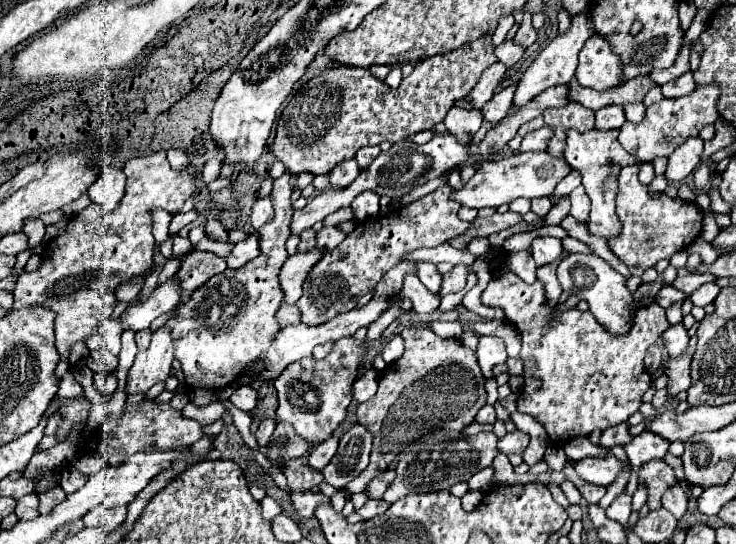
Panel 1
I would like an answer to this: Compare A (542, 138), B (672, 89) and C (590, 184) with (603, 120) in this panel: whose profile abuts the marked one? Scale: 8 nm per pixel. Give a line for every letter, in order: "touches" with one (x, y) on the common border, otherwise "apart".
A: apart
B: apart
C: touches (606, 130)

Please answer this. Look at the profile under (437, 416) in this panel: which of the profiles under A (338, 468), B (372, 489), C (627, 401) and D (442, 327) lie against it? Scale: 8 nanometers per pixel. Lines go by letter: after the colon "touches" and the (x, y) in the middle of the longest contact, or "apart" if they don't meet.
A: touches (369, 454)
B: touches (374, 477)
C: apart
D: touches (440, 336)

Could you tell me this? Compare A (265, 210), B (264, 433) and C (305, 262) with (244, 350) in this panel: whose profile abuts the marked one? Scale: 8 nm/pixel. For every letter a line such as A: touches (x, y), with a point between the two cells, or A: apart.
A: touches (273, 216)
B: apart
C: touches (279, 278)

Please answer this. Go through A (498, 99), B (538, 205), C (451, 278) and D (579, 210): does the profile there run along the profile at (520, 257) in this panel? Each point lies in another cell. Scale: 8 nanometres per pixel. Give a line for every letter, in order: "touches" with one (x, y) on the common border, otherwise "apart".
A: apart
B: apart
C: apart
D: apart

